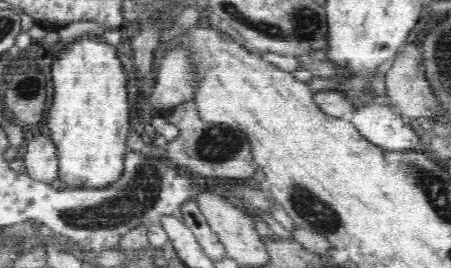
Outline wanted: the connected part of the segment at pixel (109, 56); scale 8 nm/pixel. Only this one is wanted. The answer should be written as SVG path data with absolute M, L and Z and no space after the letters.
M100 35L82 36L74 43L63 45L51 65L53 99L47 117L49 137L57 149L59 161L58 185L69 189L96 190L113 187L124 173L128 149L127 74L118 60L117 48L104 42Z

